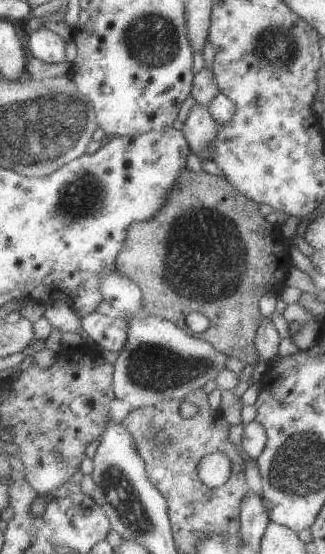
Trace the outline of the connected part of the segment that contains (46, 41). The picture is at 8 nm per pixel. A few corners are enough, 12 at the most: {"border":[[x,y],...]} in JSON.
{"border":[[51,28],[31,34],[33,56],[48,63],[69,60],[67,41]]}

